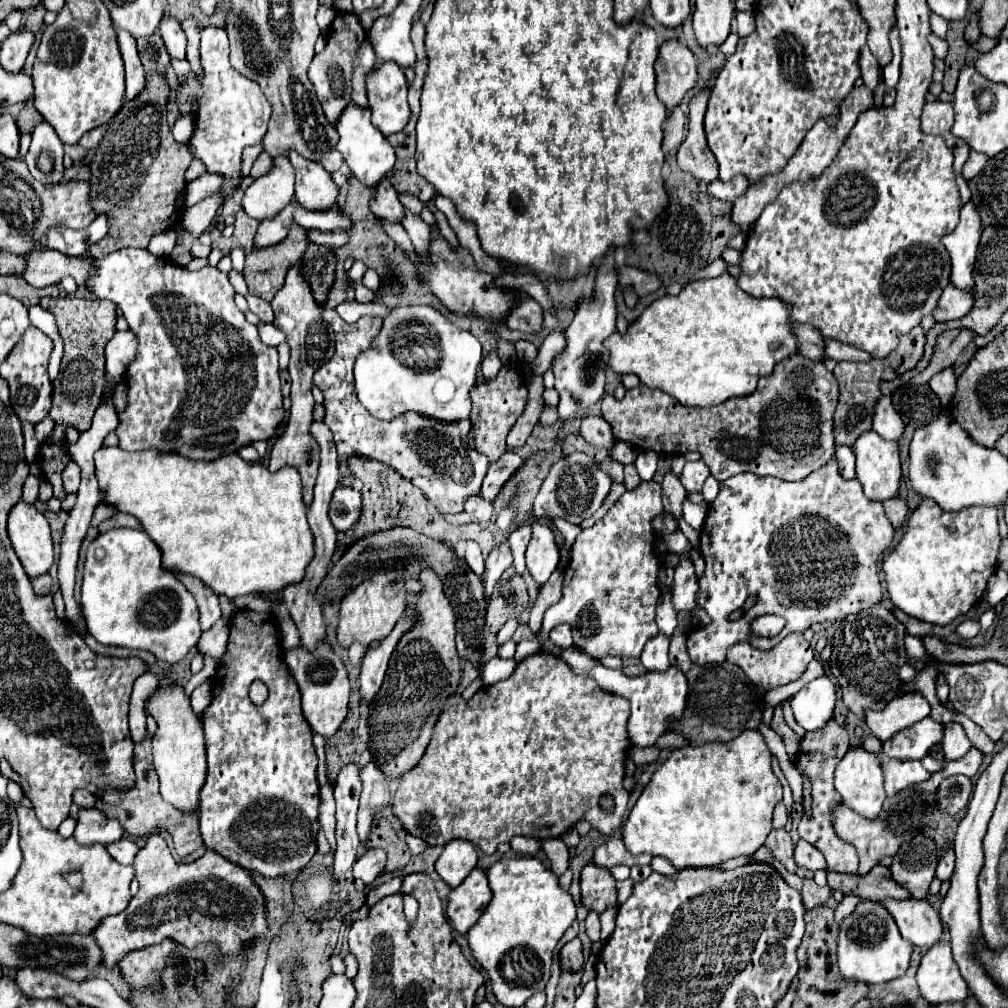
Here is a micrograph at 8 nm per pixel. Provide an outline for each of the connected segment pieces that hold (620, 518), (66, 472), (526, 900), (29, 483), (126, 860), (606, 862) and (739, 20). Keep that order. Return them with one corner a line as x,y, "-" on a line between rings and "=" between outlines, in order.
642,482
636,490
624,492
610,512
598,520
592,528
582,530
572,546
572,560
566,568
564,590
558,604
550,606
544,616
544,624
536,639
542,645
550,630
558,624
570,624
574,646
590,656
640,656
644,644
658,634
656,626
656,600
660,596
658,588
658,568
660,560
656,556
656,532
652,528
652,518
662,514
662,486
656,482
=
68,462
66,468
62,470
62,482
64,482
64,492
72,494
80,486
80,466
76,462
=
514,856
494,862
486,872
492,900
482,912
480,920
468,930
468,946
476,962
486,970
492,992
496,1000
504,1006
524,1006
524,1002
546,988
550,978
550,964
552,964
552,950
568,930
568,926
576,918
576,906
572,896
558,886
558,876
554,876
538,858
530,856
=
28,474
26,482
24,482
24,500
28,500
30,504
34,504
34,500
38,498
38,486
40,486
40,480
32,474
=
120,838
118,842
106,844
106,850
120,864
132,864
134,862
134,854
138,852
138,846
128,838
=
608,838
606,842
602,842
600,846
596,846
594,850
594,864
602,866
602,868
612,868
618,864
624,866
648,866
652,860
650,854
640,854
640,856
632,856
626,848
624,842
620,838
=
740,12
736,16
736,28
738,28
738,34
750,34
754,30
754,16
752,16
752,12

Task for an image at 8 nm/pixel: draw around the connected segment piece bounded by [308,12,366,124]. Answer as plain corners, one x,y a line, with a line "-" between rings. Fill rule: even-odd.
338,12
338,16
334,18
334,22
330,26
330,34
326,38
326,48
314,56
314,60
308,68
308,78
314,84
322,110
324,110
326,118
330,118
332,124
334,124
334,118
338,118
338,114
342,112
342,106
346,106
346,102
350,102
352,60
354,60
354,54
358,52
358,46
364,42
364,38
366,38
366,32
360,26
358,16
348,14
348,12

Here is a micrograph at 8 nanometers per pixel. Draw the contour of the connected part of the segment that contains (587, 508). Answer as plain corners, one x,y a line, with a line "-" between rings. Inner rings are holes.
574,452
570,456
562,456
558,462
552,464
534,500
534,514
538,520
564,518
568,522
582,522
602,506
604,498
610,494
610,486
612,478
588,454

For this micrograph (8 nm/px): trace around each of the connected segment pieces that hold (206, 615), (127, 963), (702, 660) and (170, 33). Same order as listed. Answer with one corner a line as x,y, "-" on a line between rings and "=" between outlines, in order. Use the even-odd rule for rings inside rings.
176,574
176,578
180,578
186,588
192,586
192,594
194,594
198,610
200,610
200,626
210,628
222,616
218,598
214,594
210,594
210,590
202,590
202,582
198,578
194,578
194,576
=
168,938
168,940
162,940
160,944
128,954
126,958
122,958
122,964
118,964
124,980
134,988
154,984
158,980
158,974
164,970
166,960
174,954
174,948
176,948
174,940
=
832,456
832,460
828,464
824,464
822,468
818,468
816,472
812,472
808,478
804,478
802,482
784,482
784,480
778,480
778,478
760,478
756,474
738,474
734,478
728,478
726,482
720,484
720,492
718,496
714,498
714,502
708,506
708,516
704,520
704,528
700,532
700,548
702,548
702,556
706,560
706,568
704,568
704,574
698,578
698,584
700,584
700,590
698,590
698,596
696,596
696,604
700,608
704,608
708,612
708,616
712,618
710,624
694,624
690,630
688,630
688,638
686,638
686,648
688,648
688,654
692,658
694,664
698,666
704,666
704,664
720,664
726,660
726,650
728,646
732,646
734,642
742,640
744,636
750,634
750,622
760,616
760,614
778,614
782,618
786,618
786,626
782,628
782,632
774,638
760,638
760,636
752,636
750,638
750,644
752,648
758,648
758,650
770,650
772,646
776,646
782,638
786,638
790,632
804,632
808,630
812,624
816,622
824,622
824,620
842,620
846,618
846,614
854,614
856,610
864,610
864,608
870,608
874,604
880,602
882,598
882,584
880,584
880,578
878,578
878,558
882,556
882,552
890,546
894,538
894,528
890,524
890,520
884,516
884,508
882,508
882,502
878,500
870,500
864,496
862,492
862,486
858,480
844,480
840,474
838,474
838,462
836,462
836,456
-
750,594
756,594
758,596
758,602
744,610
738,618
732,620
732,612
736,610
742,610
744,608
744,602
=
164,14
158,30
168,48
168,54
172,58
184,58
186,56
186,34
184,34
180,22
176,18
172,18
170,14

